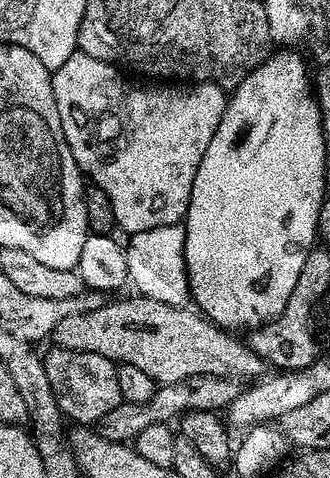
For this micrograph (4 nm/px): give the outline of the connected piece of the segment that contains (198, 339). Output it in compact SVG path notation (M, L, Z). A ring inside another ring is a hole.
M134 297L123 298L120 302L108 301L101 308L87 310L89 348L83 346L83 352L97 352L109 358L111 352L119 352L127 344L127 358L122 364L141 368L141 372L153 376L157 384L198 380L206 375L255 380L268 373L268 363L257 356L250 345L243 343L242 346L235 339L238 337L212 324L202 313L187 306L170 306L161 304L161 300Z

